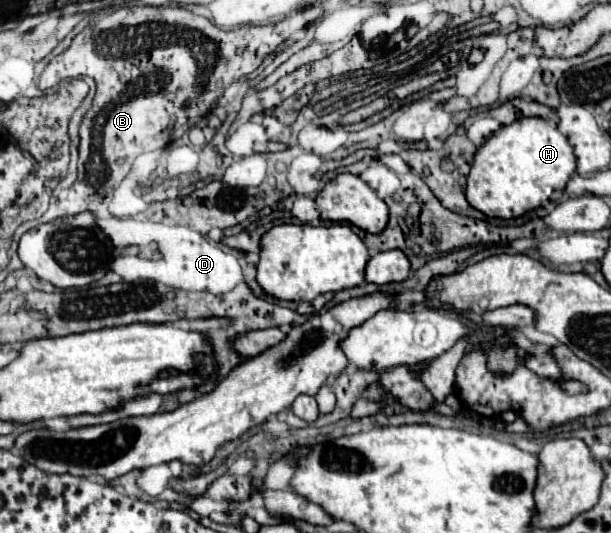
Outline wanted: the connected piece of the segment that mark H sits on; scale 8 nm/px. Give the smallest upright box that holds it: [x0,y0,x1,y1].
[465,118,575,218]

